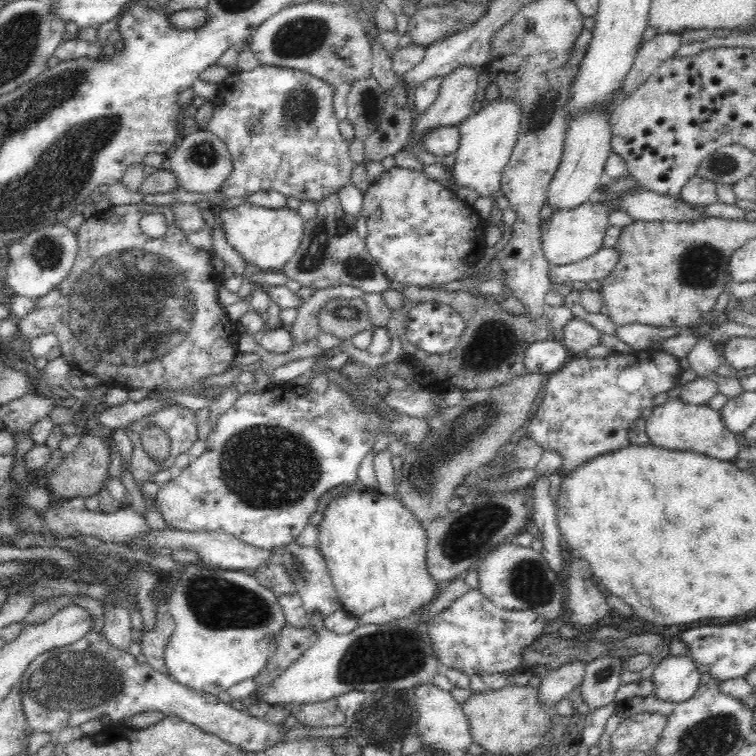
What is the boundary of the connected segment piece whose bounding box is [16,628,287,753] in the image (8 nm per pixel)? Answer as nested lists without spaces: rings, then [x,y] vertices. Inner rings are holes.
[[[93,628],[72,644],[56,646],[38,654],[25,669],[16,688],[19,691],[27,724],[34,733],[48,733],[54,736],[67,726],[80,727],[89,720],[103,716],[108,716],[111,725],[114,726],[123,724],[127,718],[140,715],[142,712],[159,711],[166,715],[178,716],[201,731],[220,736],[220,739],[229,745],[246,752],[260,752],[287,738],[281,725],[271,724],[265,718],[256,719],[249,716],[241,712],[236,704],[218,702],[217,696],[181,686],[171,680],[168,674],[153,670],[147,663],[138,664],[135,656],[130,655],[127,650],[112,646],[100,630],[96,631]]]

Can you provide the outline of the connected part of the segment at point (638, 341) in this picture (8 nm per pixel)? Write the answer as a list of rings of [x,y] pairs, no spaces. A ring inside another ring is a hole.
[[[636,323],[616,328],[616,335],[622,342],[630,344],[633,351],[641,351],[656,348],[658,342],[677,336],[684,331],[684,327],[664,328]]]

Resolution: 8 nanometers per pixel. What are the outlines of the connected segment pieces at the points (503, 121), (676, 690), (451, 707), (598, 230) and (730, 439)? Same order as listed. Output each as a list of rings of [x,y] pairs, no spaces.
[[[499,96],[487,101],[482,108],[467,116],[458,127],[460,140],[455,150],[453,178],[460,187],[470,186],[479,196],[498,197],[501,190],[502,175],[506,163],[510,160],[514,145],[518,140],[521,118],[521,106],[511,98]]]
[[[690,654],[668,655],[656,666],[651,677],[656,697],[669,702],[684,702],[701,686],[701,671]]]
[[[422,684],[416,688],[417,705],[417,733],[422,737],[422,742],[428,747],[438,751],[450,753],[453,751],[466,751],[473,742],[470,733],[470,723],[462,704],[455,700],[451,692],[445,692],[438,685]]]
[[[596,195],[572,209],[554,209],[552,217],[542,219],[540,224],[541,248],[545,260],[551,265],[563,266],[584,261],[603,248],[606,230],[609,228],[610,210],[598,202]]]
[[[679,396],[654,406],[650,417],[645,420],[645,429],[650,442],[656,446],[700,452],[720,460],[732,461],[741,447],[735,434],[723,423],[721,411],[714,410],[707,404],[686,404]]]

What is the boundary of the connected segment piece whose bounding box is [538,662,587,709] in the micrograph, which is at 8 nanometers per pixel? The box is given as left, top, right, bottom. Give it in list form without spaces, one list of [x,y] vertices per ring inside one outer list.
[[[572,662],[549,671],[538,688],[540,703],[554,709],[562,698],[570,696],[574,688],[583,682],[586,664],[587,662]]]

